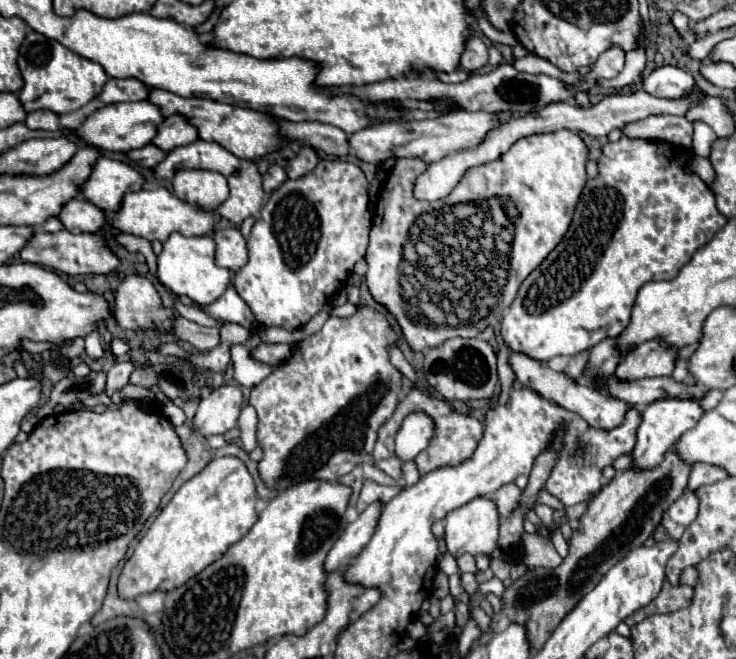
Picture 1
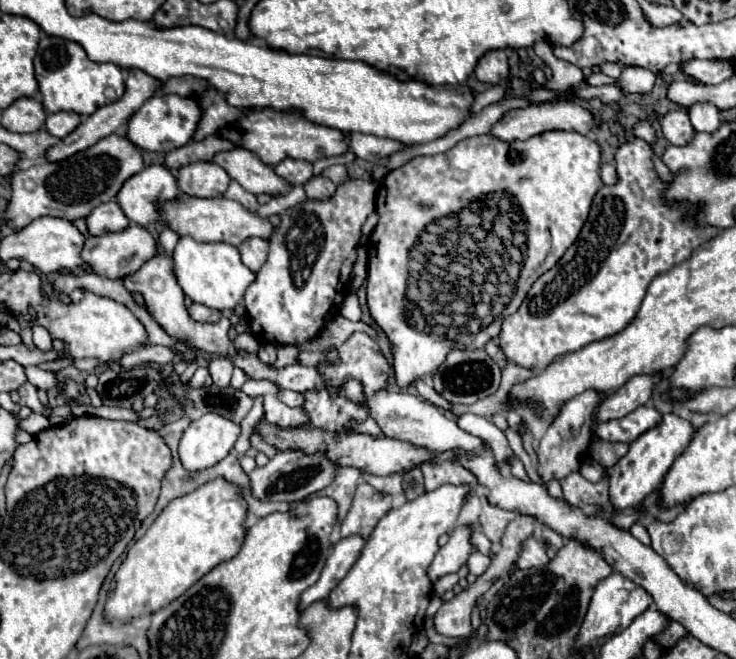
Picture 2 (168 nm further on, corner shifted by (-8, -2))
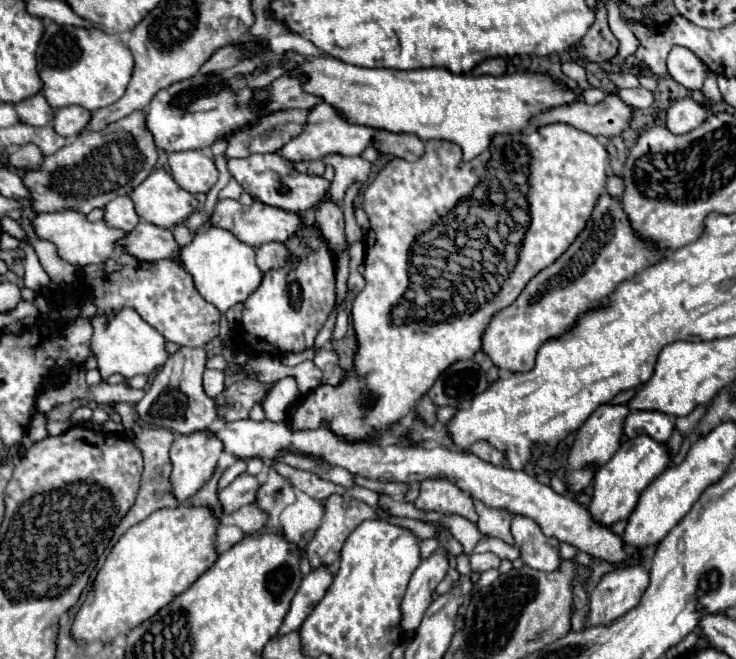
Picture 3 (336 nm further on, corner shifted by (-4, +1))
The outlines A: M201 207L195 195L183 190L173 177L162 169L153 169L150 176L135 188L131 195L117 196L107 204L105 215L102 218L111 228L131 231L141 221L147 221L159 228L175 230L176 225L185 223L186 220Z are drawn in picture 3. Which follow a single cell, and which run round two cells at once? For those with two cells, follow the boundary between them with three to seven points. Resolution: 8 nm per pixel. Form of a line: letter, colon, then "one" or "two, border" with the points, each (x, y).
A: two, border (130, 195), (129, 197), (134, 209), (142, 220)

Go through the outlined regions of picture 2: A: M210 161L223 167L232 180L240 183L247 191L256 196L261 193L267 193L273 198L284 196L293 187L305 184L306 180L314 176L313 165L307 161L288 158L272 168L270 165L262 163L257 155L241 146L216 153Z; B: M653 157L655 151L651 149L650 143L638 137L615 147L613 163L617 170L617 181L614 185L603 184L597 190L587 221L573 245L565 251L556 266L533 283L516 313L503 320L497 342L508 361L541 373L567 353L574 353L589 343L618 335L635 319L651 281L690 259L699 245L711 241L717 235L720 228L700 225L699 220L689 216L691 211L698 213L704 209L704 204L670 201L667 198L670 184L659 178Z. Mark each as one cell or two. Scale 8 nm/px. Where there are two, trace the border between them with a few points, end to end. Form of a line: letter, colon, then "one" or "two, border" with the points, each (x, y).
A: two, border (274, 168), (273, 170), (291, 188)
B: one

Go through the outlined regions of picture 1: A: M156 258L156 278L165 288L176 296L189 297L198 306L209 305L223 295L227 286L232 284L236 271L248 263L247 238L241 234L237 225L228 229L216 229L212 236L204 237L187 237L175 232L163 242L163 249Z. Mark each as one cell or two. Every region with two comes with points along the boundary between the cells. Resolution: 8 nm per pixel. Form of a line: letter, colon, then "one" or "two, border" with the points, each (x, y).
A: two, border (212, 236), (215, 243), (214, 260), (219, 266), (228, 268), (233, 274)

